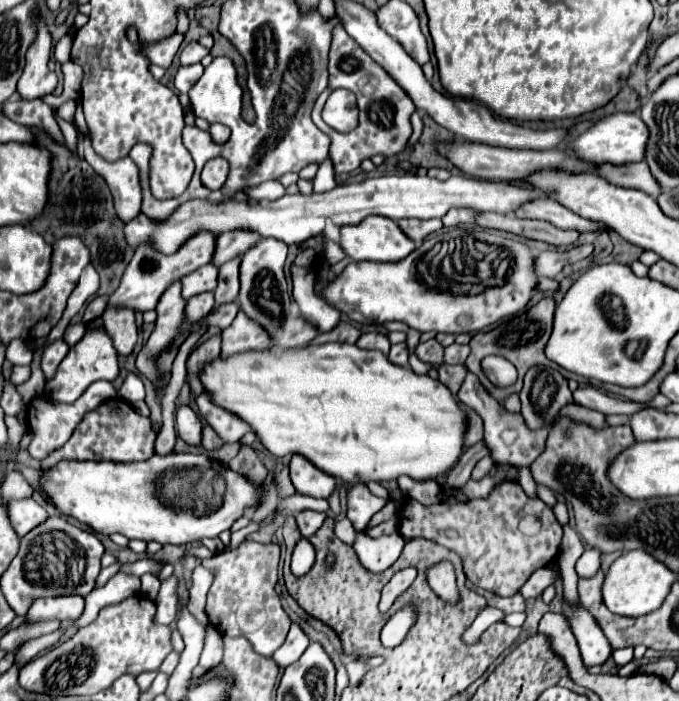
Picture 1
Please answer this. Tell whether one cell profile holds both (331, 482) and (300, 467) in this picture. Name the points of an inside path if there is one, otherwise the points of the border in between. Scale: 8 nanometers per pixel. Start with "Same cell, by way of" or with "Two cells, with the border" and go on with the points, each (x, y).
Same cell, by way of (312, 486)

